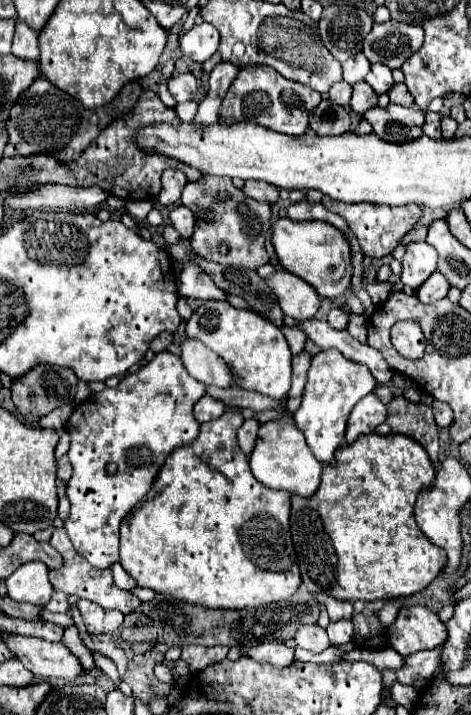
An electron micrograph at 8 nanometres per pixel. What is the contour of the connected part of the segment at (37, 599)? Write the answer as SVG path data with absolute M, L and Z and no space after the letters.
M27 562L19 566L5 580L9 596L15 602L31 602L35 606L45 606L53 594L47 574L49 568L43 562Z

